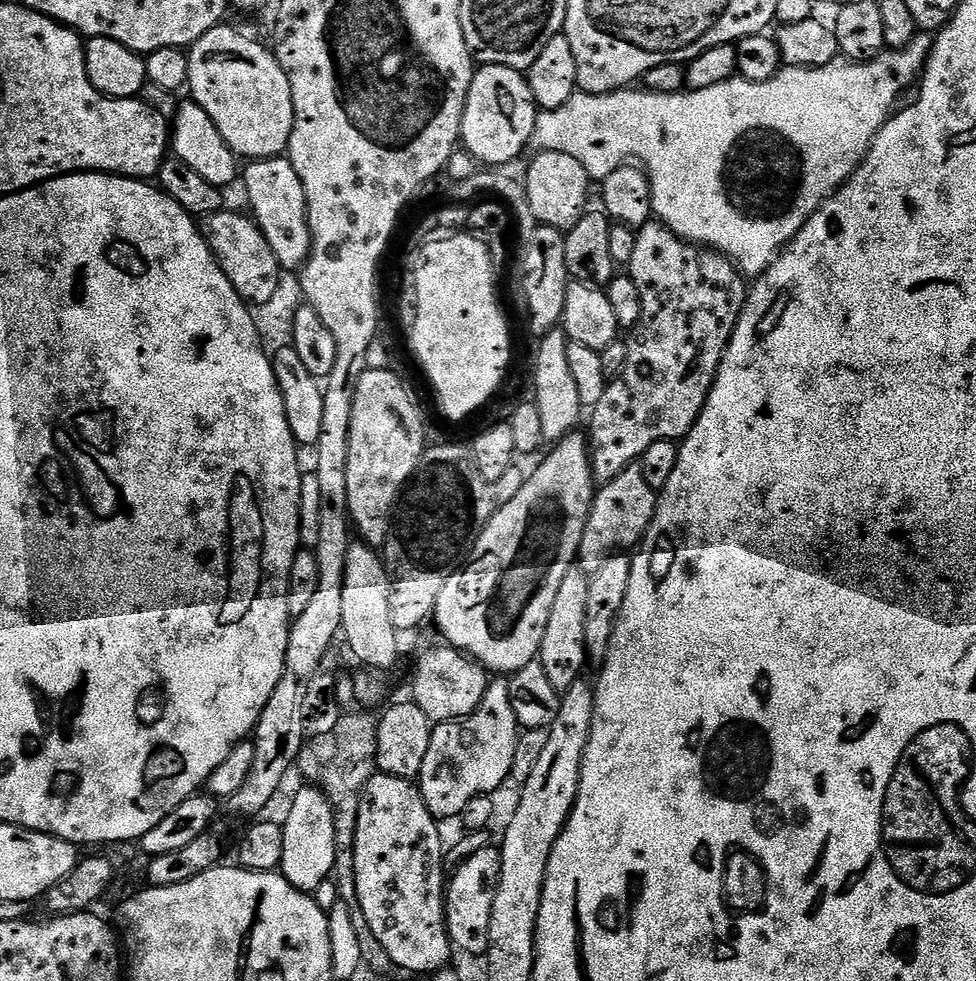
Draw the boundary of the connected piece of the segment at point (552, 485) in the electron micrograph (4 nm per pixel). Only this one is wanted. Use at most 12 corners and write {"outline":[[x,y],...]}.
{"outline":[[573,430],[438,594],[492,674],[539,657],[598,485]]}

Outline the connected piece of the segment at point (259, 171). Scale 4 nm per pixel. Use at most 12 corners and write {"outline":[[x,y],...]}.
{"outline":[[287,158],[243,169],[250,215],[281,269],[312,253],[306,190]]}

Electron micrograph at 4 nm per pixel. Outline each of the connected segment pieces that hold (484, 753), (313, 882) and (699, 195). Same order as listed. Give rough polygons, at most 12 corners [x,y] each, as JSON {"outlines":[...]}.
{"outlines":[[[512,689],[437,723],[418,777],[430,814],[509,783],[521,731]],[[321,789],[293,795],[279,871],[312,894],[333,875],[336,813]],[[933,37],[697,92],[578,90],[531,147],[631,161],[758,278],[858,170]]]}

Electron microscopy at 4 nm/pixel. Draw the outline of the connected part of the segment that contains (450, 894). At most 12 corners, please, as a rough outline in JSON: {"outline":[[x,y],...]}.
{"outline":[[499,847],[461,861],[446,888],[453,949],[483,957],[502,878]]}

